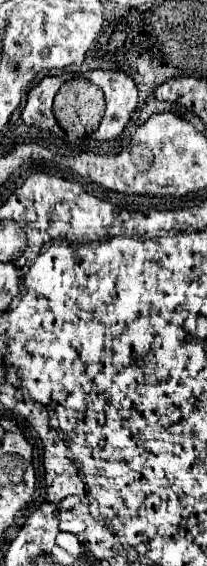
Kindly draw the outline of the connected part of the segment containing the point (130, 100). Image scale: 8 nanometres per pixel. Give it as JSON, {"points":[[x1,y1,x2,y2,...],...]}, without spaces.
{"points":[[94,70,94,72,86,72,86,78,96,86,100,86,100,90,106,96,104,120,100,122,98,130,92,136,100,140,112,140,128,124,130,114,138,104,138,88,134,80,124,72]]}

